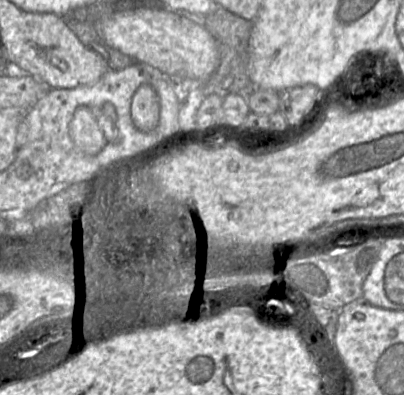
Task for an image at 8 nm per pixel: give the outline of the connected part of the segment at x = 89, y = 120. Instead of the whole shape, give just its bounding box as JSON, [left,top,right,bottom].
[69,106,106,155]

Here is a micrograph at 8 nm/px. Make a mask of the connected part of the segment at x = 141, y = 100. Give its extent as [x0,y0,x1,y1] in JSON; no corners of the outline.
[131,84,160,132]

